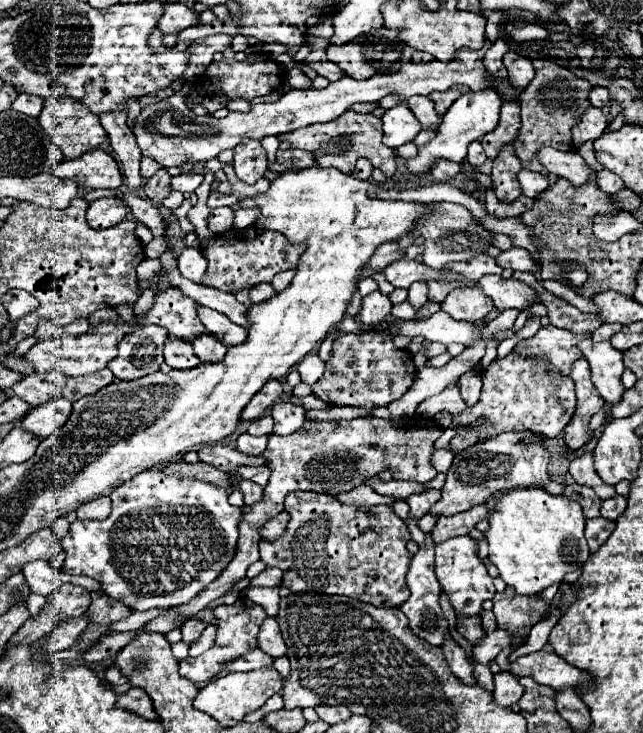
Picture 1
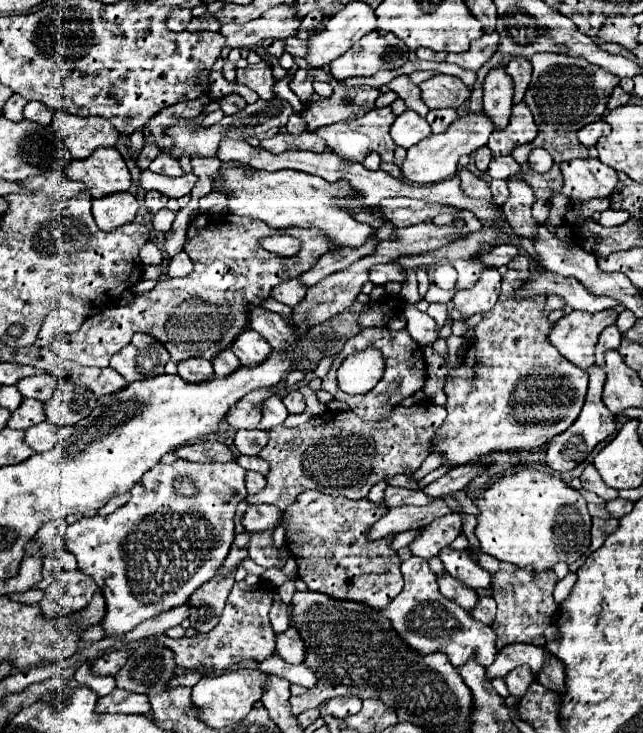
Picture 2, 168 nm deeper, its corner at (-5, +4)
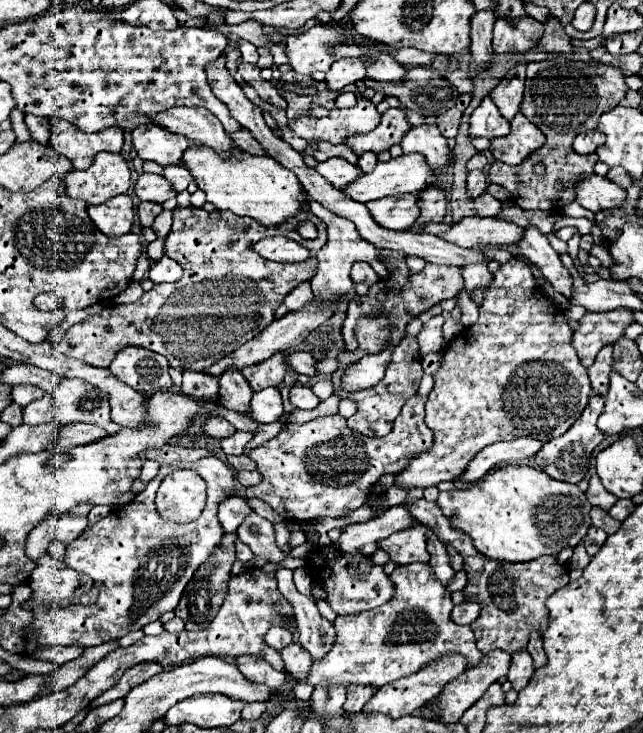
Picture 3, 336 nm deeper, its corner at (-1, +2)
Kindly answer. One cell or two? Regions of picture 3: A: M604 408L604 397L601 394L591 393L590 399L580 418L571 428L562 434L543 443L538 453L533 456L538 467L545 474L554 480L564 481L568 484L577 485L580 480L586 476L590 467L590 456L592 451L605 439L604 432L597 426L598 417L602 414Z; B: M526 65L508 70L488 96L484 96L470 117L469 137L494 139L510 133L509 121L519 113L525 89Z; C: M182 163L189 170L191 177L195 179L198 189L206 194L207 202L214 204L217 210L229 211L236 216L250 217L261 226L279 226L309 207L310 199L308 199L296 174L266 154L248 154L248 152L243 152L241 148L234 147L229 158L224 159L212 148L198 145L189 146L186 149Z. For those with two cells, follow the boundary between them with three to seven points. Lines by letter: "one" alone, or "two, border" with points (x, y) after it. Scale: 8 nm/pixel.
A: one
B: two, border (489, 94), (496, 108), (508, 121)
C: one

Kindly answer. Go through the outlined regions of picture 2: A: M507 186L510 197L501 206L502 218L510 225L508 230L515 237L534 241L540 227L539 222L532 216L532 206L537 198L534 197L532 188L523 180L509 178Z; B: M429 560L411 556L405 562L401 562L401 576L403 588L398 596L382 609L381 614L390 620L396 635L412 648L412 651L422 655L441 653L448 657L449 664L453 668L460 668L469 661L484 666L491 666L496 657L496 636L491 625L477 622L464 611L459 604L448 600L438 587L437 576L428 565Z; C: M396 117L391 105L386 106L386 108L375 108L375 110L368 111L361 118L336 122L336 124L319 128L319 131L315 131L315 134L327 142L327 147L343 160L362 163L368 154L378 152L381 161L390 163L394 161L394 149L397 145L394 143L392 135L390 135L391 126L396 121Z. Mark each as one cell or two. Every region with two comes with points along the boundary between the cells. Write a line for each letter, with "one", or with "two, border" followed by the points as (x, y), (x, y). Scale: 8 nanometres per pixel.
A: one
B: one
C: one

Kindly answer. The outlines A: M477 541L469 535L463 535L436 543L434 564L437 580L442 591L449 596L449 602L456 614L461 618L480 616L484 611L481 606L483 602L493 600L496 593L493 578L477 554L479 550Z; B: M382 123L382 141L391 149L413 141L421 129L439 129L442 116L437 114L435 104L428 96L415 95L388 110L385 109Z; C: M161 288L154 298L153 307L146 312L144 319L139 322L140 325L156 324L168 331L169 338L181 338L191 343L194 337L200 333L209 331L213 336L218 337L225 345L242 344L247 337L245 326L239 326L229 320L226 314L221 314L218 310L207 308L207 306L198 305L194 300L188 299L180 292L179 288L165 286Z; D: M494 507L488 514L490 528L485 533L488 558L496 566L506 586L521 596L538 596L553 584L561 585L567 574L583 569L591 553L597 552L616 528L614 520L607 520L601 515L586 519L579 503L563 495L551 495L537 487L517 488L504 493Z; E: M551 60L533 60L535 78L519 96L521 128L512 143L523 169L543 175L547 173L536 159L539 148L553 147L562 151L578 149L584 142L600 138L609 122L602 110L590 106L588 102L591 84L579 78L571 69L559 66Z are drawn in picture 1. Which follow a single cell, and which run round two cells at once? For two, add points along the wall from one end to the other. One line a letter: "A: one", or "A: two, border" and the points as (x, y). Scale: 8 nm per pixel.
A: one
B: two, border (405, 101), (404, 103), (422, 128)
C: two, border (197, 304), (195, 308), (196, 314), (206, 330)
D: two, border (586, 519), (583, 534), (590, 553)
E: two, border (589, 105), (570, 128), (569, 133), (574, 148)

